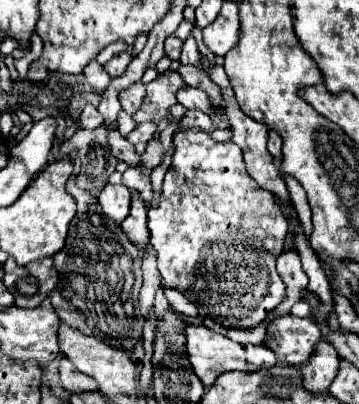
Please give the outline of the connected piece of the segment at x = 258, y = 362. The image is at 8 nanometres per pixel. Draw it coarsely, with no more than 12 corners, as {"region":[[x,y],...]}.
{"region":[[245,346],[247,362],[255,368],[277,364],[273,350]]}

